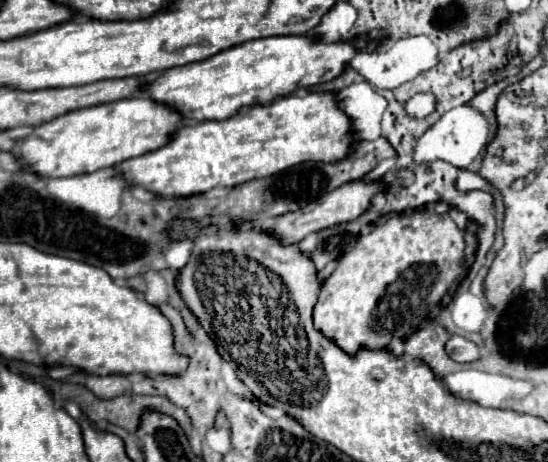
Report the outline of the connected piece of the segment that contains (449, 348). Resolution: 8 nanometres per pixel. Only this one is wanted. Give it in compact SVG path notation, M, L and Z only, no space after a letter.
M452 336L446 342L446 354L456 362L474 362L480 358L480 348L462 336Z

